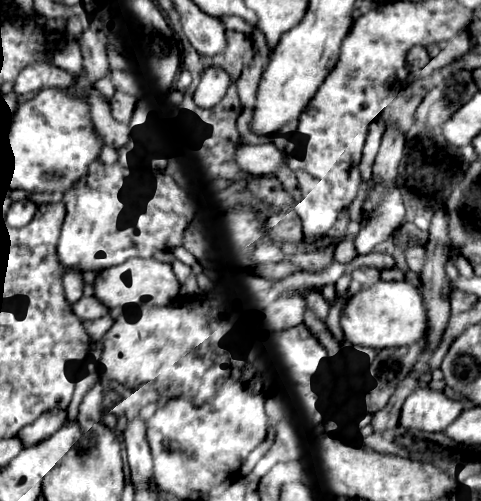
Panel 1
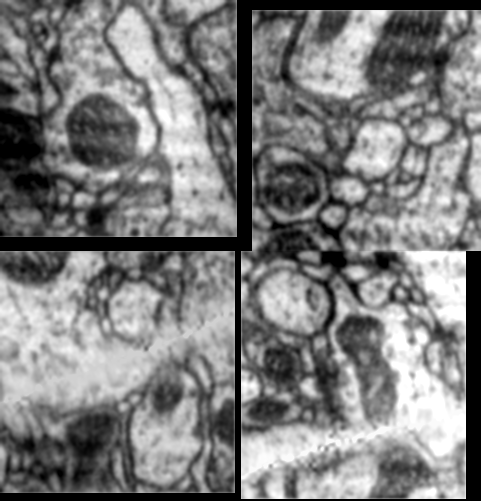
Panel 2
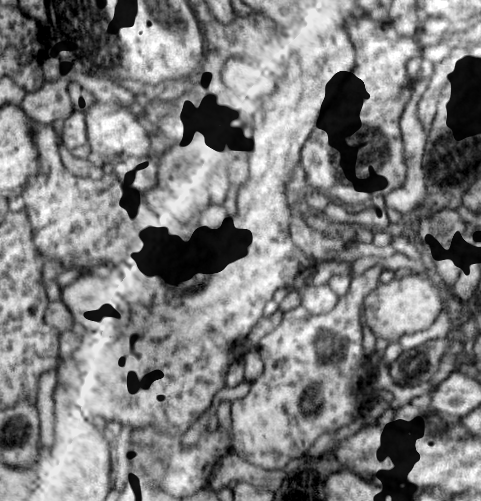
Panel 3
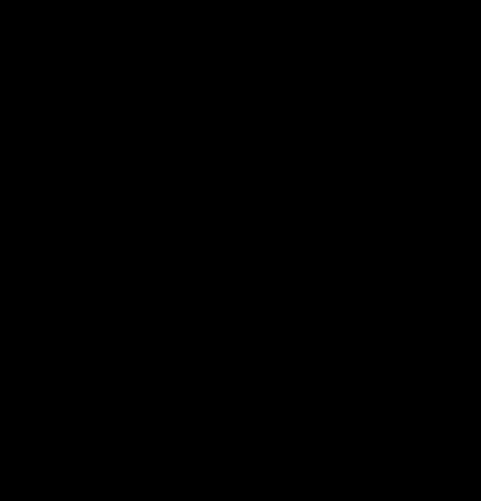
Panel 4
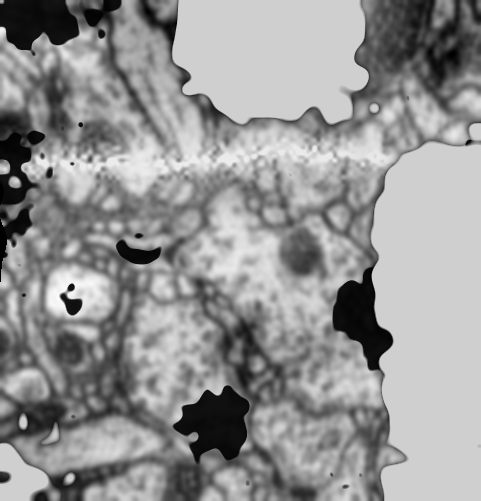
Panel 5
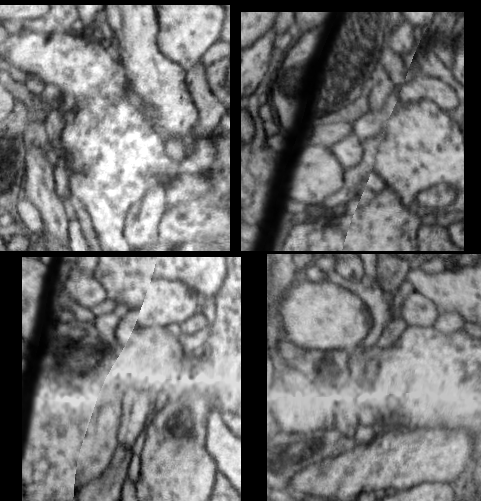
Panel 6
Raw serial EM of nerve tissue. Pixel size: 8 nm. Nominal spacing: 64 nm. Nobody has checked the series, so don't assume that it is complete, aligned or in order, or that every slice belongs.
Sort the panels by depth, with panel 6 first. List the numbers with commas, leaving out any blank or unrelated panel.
6, 1, 5, 3, 2

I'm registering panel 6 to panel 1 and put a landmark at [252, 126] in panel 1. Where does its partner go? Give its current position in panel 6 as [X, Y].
[206, 154]

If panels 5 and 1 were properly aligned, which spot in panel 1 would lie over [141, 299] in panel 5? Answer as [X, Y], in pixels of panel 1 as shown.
[307, 326]

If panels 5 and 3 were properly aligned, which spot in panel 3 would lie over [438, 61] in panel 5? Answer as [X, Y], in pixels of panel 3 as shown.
[35, 50]

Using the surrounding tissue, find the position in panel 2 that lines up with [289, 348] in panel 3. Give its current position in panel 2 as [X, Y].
[401, 340]

